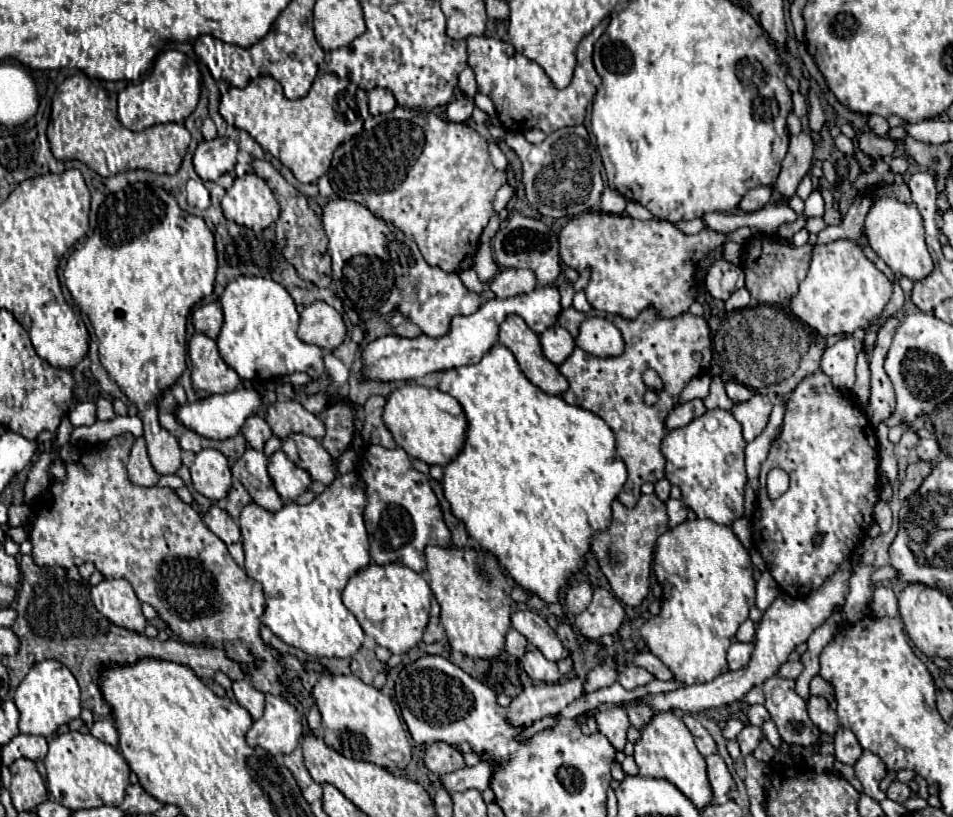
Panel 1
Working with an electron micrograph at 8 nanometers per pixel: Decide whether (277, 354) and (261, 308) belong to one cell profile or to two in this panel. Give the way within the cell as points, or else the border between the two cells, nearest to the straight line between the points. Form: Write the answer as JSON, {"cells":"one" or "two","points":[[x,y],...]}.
{"cells":"one","points":[[266,346]]}

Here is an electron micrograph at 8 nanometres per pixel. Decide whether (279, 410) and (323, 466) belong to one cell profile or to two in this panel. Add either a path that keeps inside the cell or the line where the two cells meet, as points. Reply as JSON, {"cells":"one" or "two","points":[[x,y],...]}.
{"cells":"two","points":[[283,440],[287,439],[290,435],[296,433],[308,435],[308,437],[313,437],[314,439],[321,440]]}

